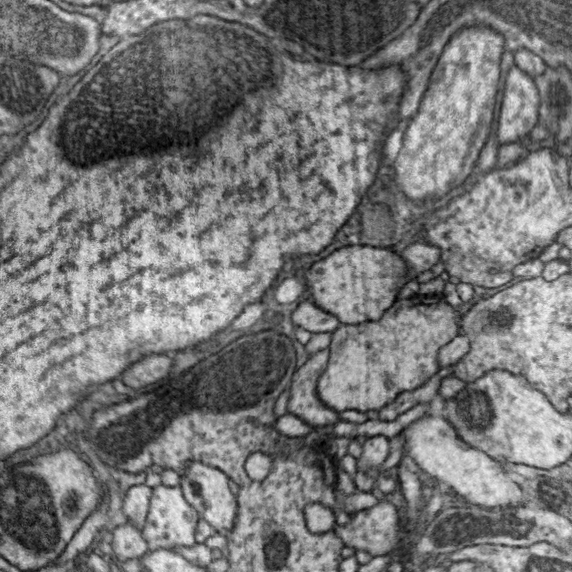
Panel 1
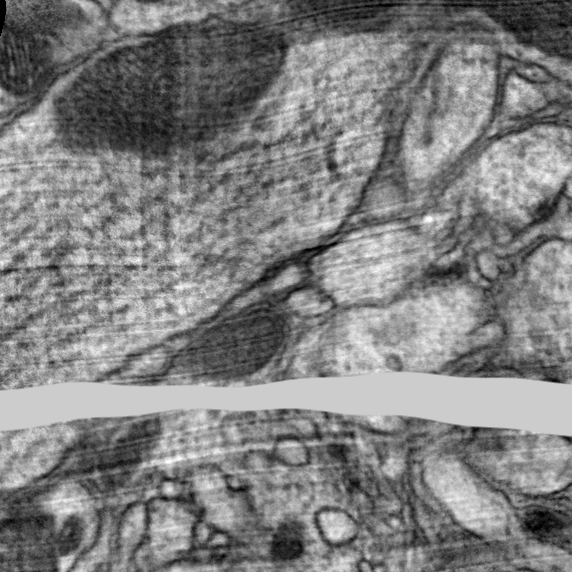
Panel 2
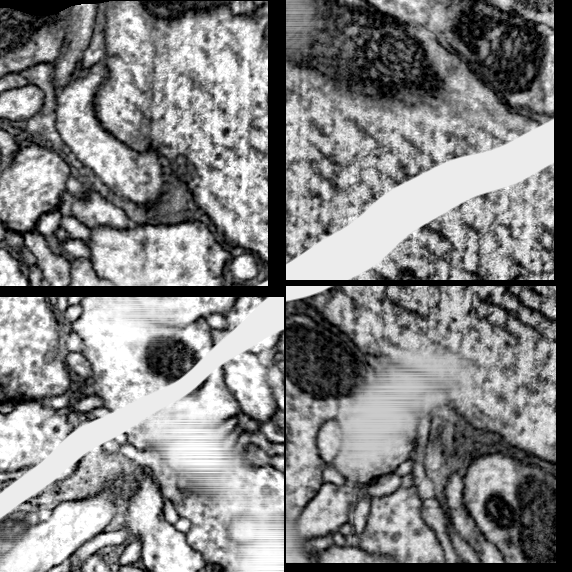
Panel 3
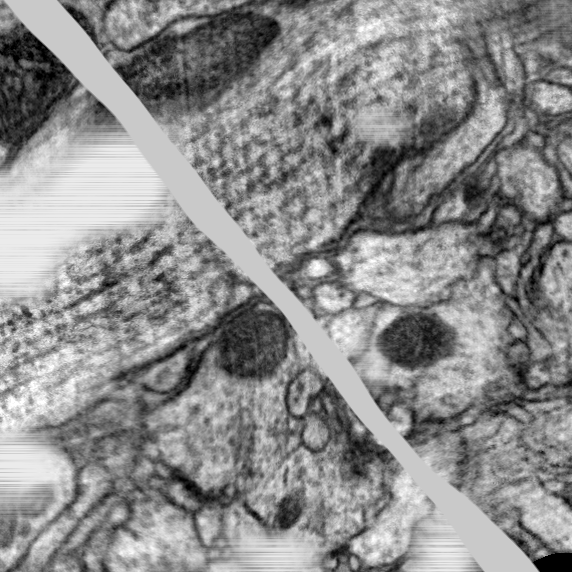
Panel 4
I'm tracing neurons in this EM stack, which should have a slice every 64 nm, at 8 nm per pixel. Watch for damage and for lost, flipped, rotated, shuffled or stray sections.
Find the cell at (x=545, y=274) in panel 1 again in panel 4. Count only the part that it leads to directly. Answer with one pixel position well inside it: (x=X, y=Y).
(x=569, y=227)

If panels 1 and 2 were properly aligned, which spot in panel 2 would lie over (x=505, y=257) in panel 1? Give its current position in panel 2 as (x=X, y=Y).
(x=517, y=215)

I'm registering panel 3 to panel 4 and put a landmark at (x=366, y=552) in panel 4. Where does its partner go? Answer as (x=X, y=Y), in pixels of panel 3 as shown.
(x=186, y=567)

